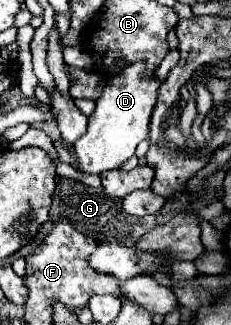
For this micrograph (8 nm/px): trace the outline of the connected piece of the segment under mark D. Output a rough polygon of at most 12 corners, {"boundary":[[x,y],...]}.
{"boundary":[[111,76],[73,144],[85,174],[121,168],[149,134],[161,82]]}

